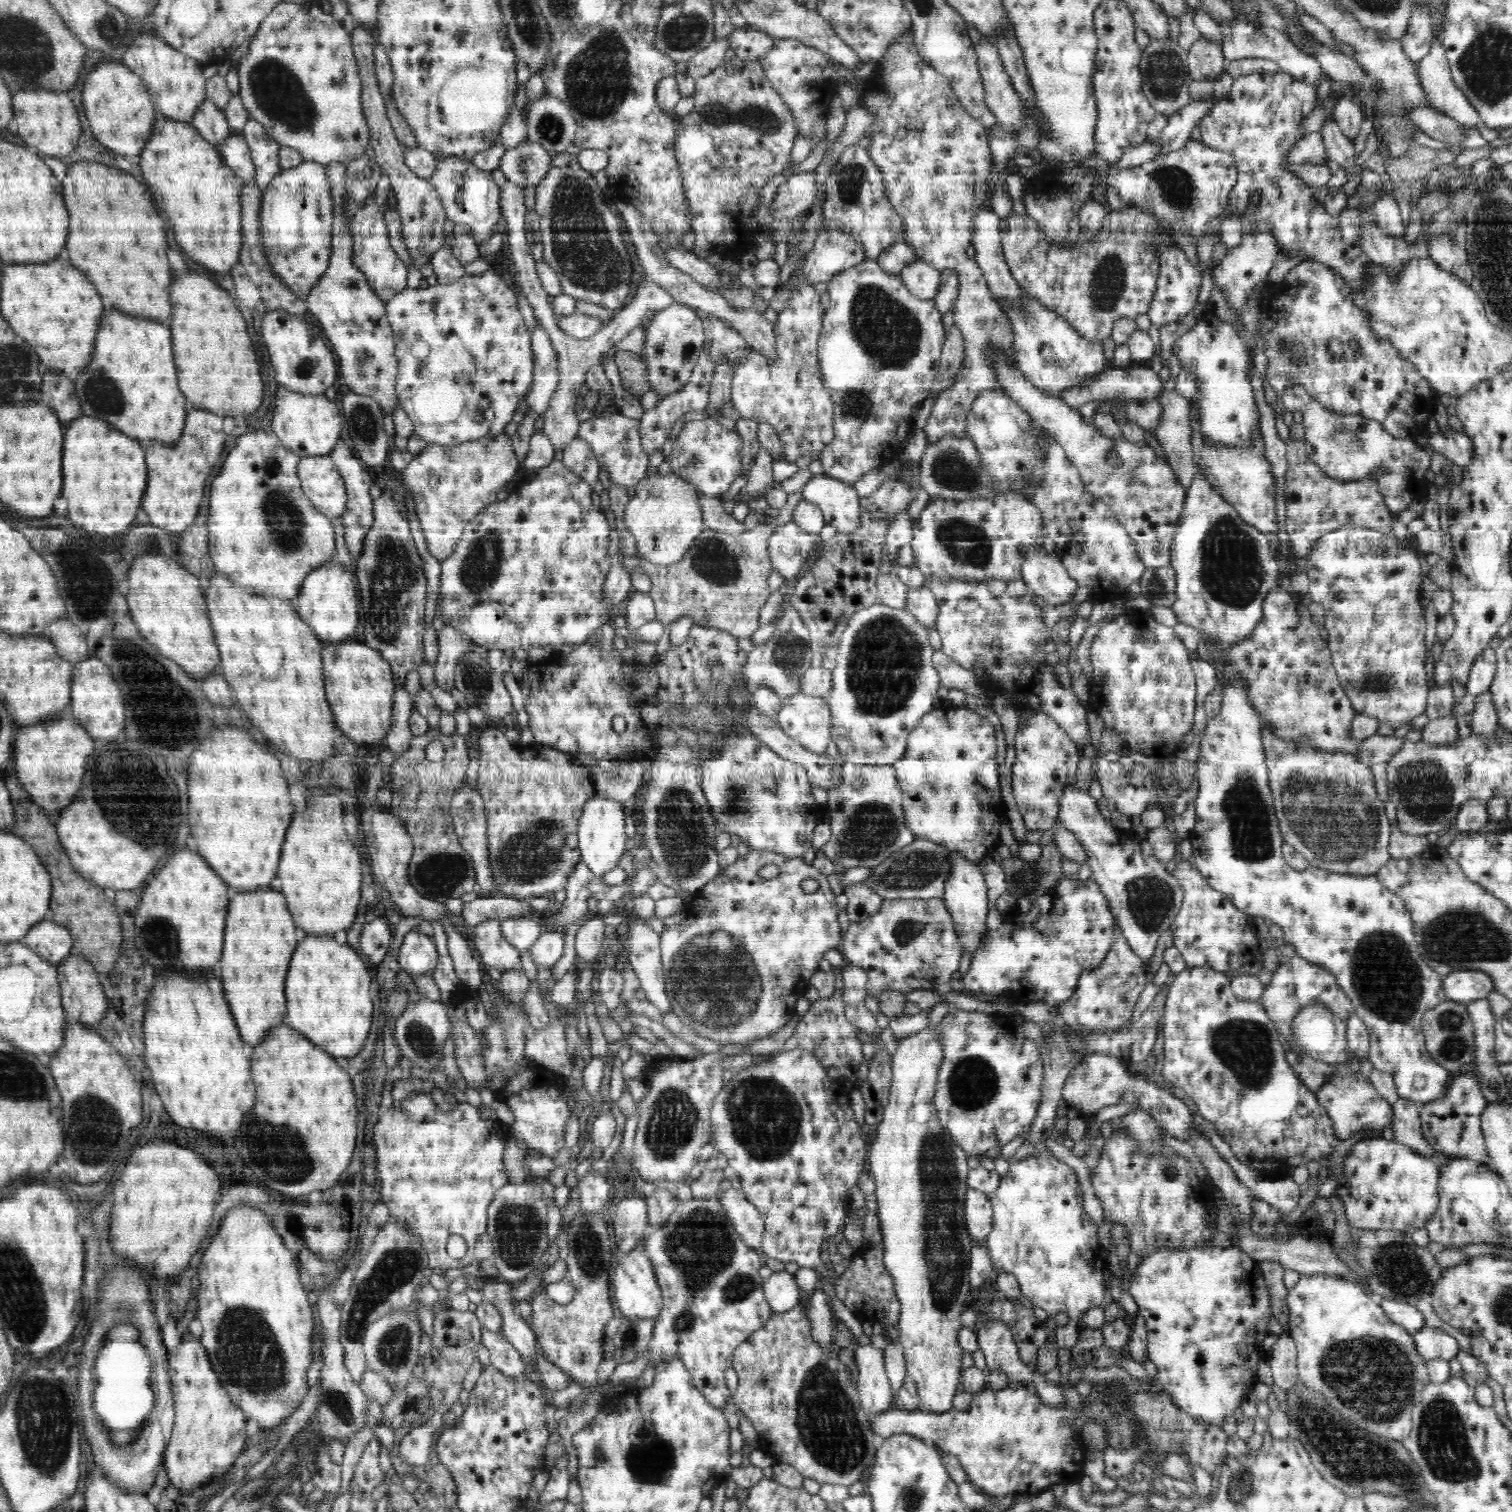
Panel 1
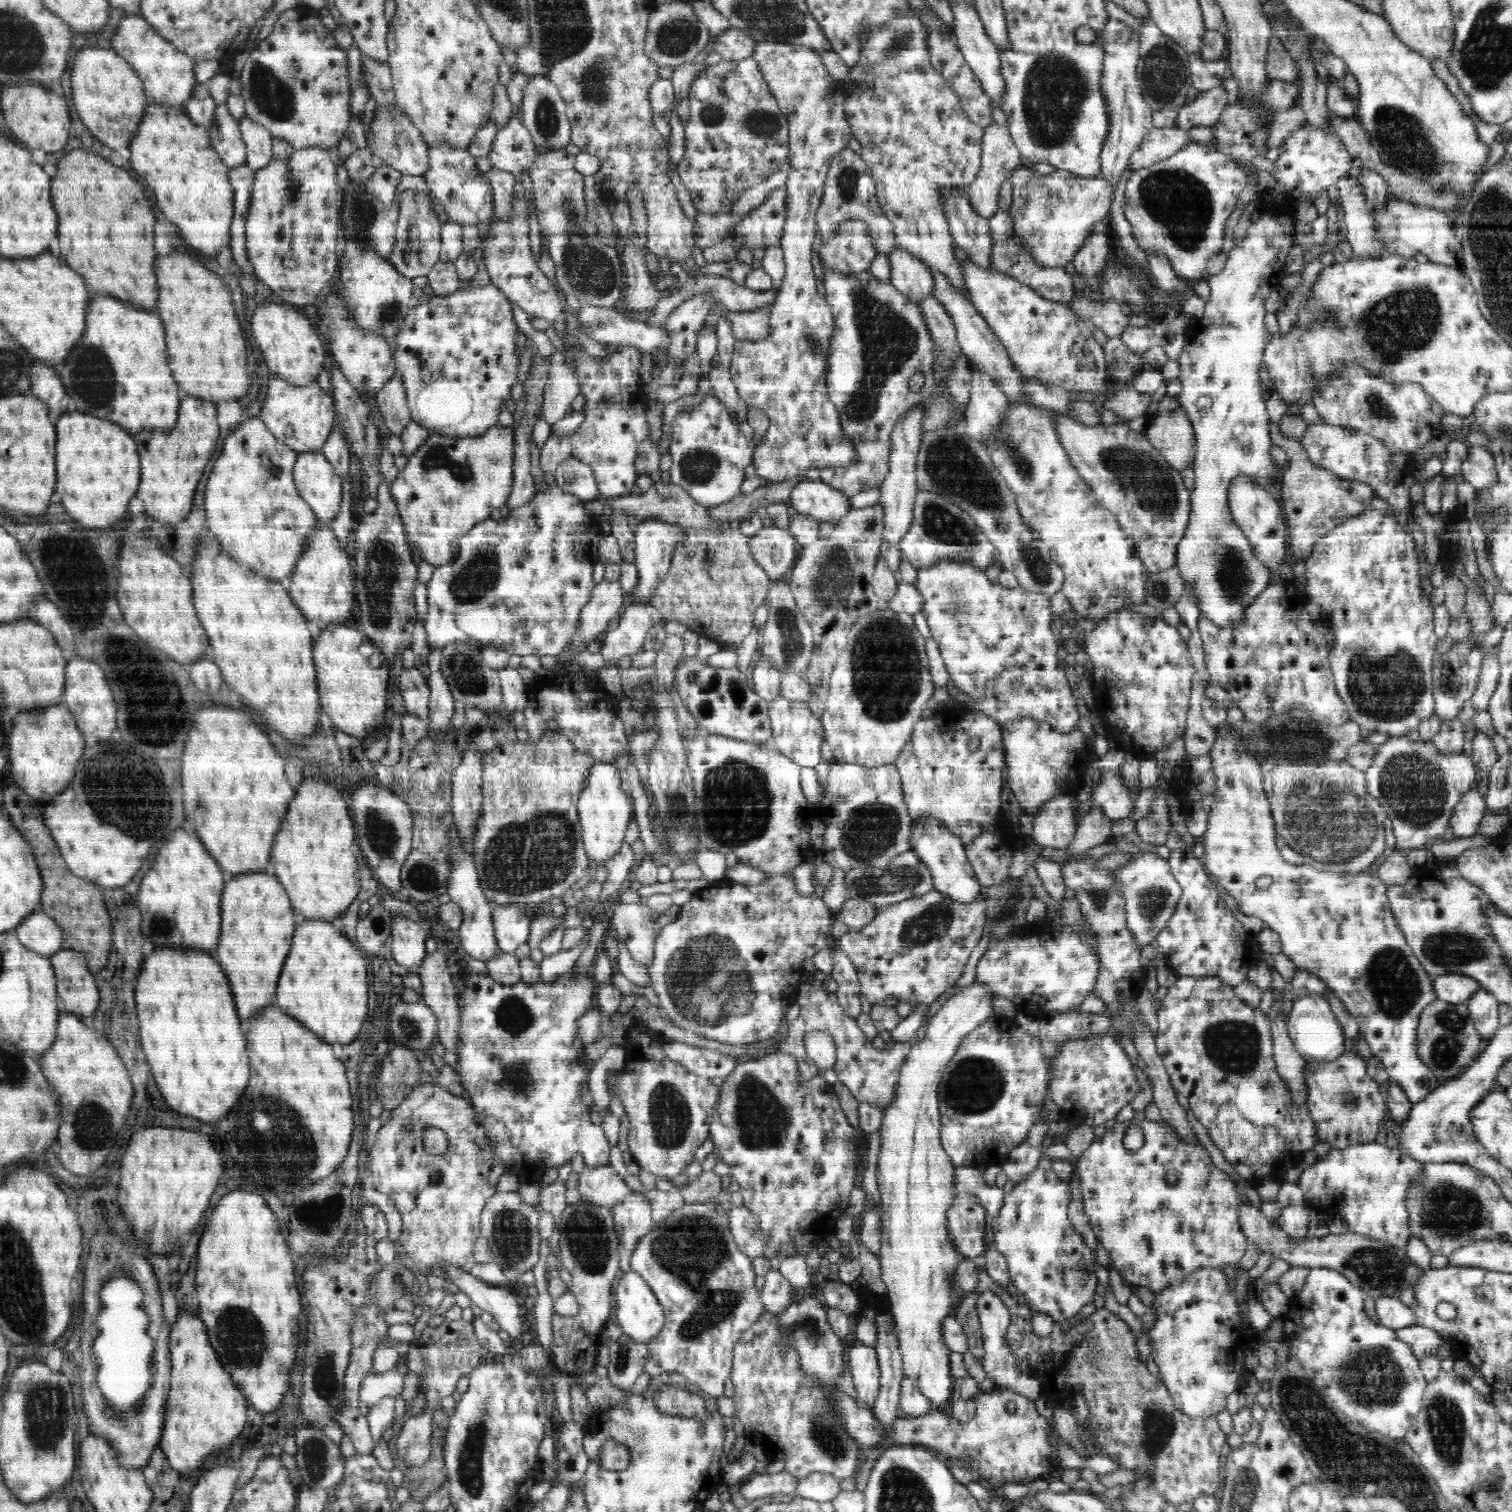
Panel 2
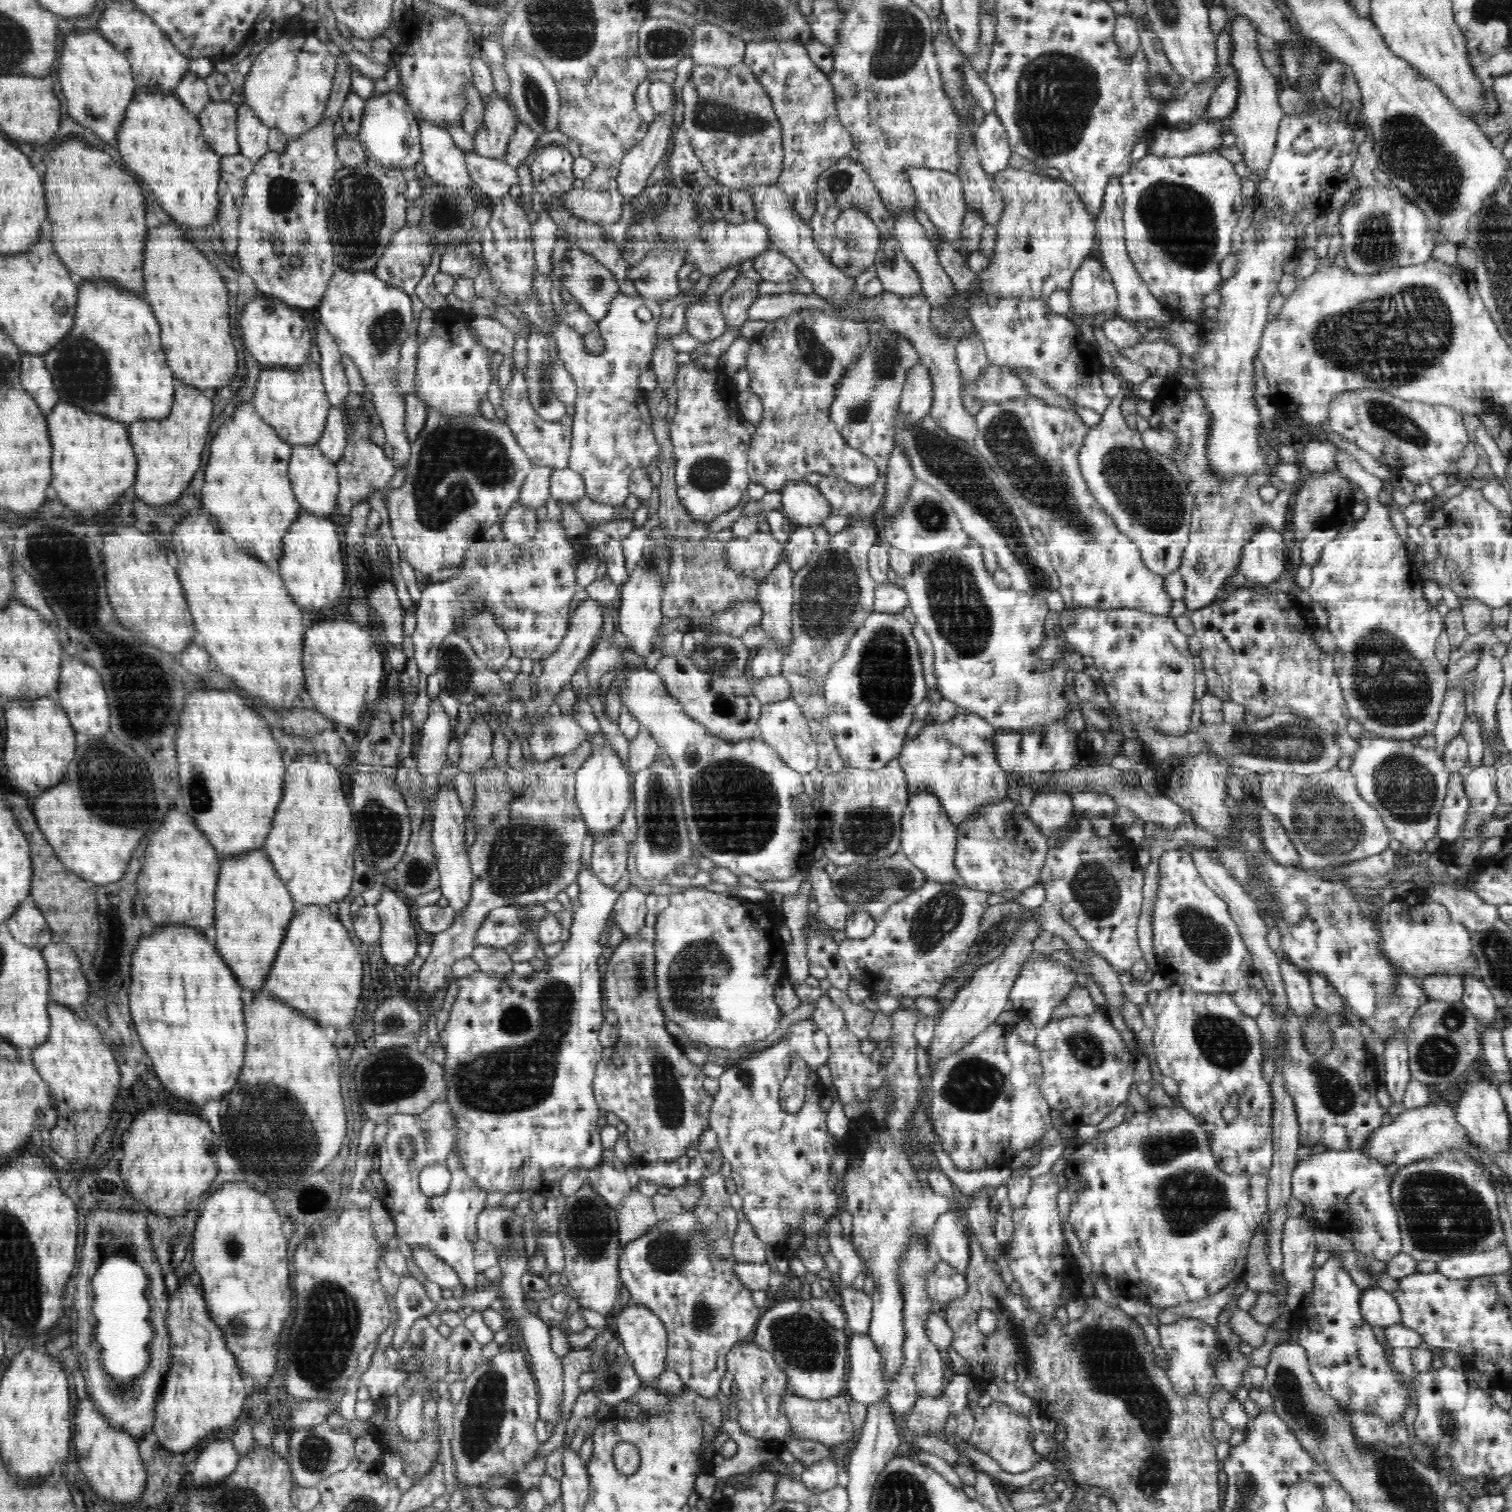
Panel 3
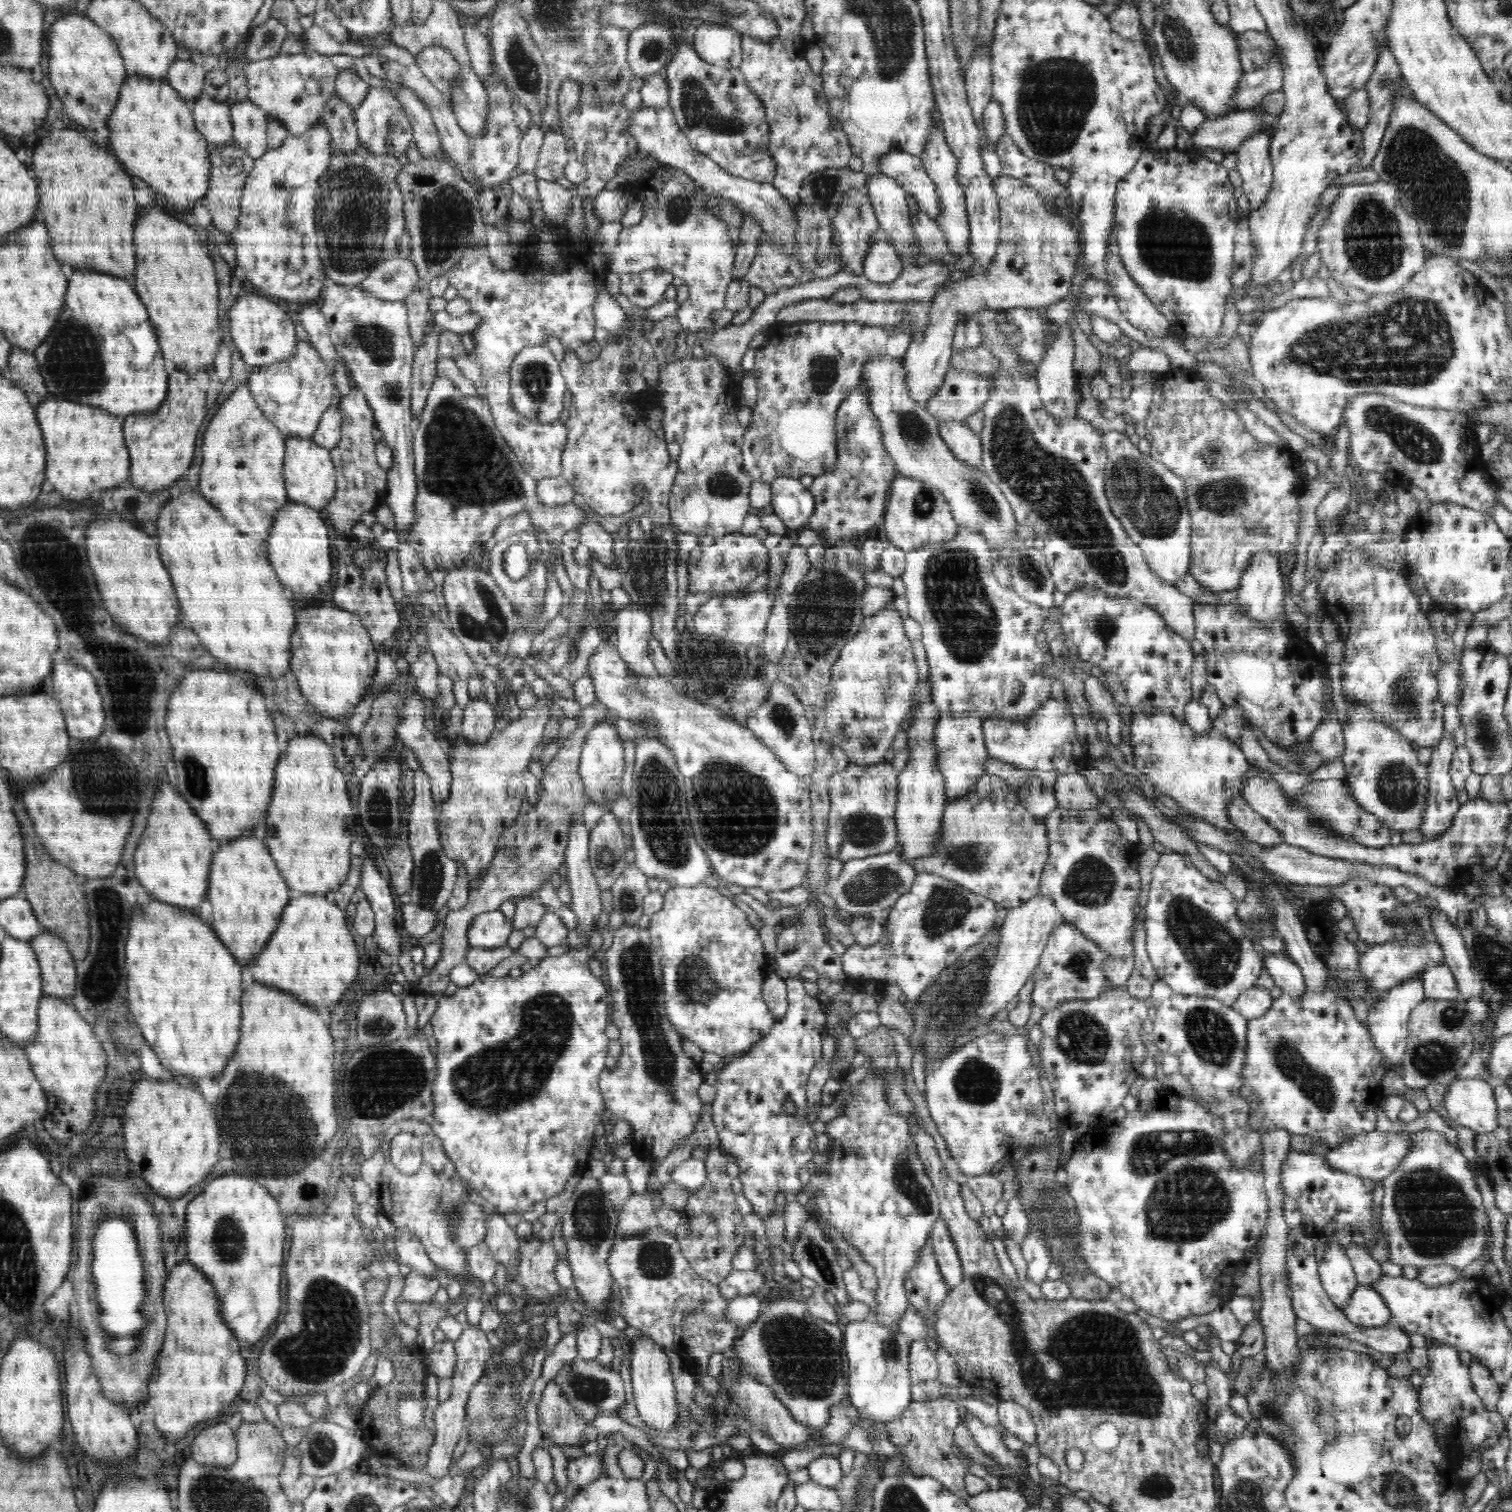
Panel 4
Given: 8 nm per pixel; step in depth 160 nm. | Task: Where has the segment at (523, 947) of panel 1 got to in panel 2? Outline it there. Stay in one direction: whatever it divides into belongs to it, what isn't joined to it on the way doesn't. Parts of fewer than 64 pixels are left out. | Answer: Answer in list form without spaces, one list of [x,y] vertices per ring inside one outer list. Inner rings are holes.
[[[514,903],[494,906],[492,920],[496,945],[502,953],[514,953],[520,944],[528,942],[531,921],[520,906]]]

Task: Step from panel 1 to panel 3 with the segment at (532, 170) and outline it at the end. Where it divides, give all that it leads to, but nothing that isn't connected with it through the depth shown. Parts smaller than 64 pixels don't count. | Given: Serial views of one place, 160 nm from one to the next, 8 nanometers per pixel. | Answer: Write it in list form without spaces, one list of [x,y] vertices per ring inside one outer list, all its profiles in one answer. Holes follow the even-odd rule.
[[[494,91],[484,99],[484,124],[473,134],[475,151],[486,158],[499,159],[506,155],[510,136],[518,125],[509,101]]]

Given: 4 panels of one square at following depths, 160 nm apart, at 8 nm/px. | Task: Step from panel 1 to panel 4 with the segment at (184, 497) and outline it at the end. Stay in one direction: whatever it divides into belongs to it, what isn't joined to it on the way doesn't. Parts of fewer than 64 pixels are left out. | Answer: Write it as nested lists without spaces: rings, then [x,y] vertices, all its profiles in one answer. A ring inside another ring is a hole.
[[[176,370],[168,377],[165,401],[155,411],[124,418],[124,440],[130,450],[130,482],[134,488],[160,492],[182,478],[194,460],[196,438],[207,411],[206,392],[198,387],[194,376]],[[156,430],[164,432],[164,438],[158,438]]]

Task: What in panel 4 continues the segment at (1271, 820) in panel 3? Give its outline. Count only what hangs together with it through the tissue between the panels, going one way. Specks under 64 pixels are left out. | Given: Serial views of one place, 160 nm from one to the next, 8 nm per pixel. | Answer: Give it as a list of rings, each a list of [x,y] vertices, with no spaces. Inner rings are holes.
[[[1241,796],[1233,798],[1225,812],[1234,826],[1237,826],[1243,836],[1262,847],[1270,847],[1285,843],[1282,833],[1272,828],[1261,814],[1258,814]]]

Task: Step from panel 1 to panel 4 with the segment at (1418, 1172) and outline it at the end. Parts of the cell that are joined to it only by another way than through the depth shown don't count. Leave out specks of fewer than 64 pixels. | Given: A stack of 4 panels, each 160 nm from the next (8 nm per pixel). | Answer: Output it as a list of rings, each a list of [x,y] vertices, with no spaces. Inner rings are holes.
[[[1293,1150],[1288,1152],[1282,1163],[1280,1180],[1286,1194],[1298,1203],[1298,1208],[1303,1212],[1306,1221],[1314,1223],[1316,1233],[1328,1238],[1346,1227],[1356,1228],[1364,1235],[1365,1244],[1369,1243],[1370,1240],[1377,1242],[1377,1245],[1371,1252],[1368,1250],[1368,1253],[1380,1263],[1388,1260],[1386,1231],[1382,1226],[1376,1227],[1376,1224],[1382,1224],[1381,1219],[1375,1222],[1373,1218],[1372,1190],[1375,1186],[1374,1180],[1338,1172],[1319,1154],[1301,1153]]]

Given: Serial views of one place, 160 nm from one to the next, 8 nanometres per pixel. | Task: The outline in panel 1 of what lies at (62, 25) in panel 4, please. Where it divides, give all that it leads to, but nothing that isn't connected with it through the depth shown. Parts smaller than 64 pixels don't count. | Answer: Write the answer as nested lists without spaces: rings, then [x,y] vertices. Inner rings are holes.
[[[100,62],[83,77],[81,101],[90,130],[100,144],[122,156],[139,156],[157,121],[151,96],[140,76],[123,62]]]

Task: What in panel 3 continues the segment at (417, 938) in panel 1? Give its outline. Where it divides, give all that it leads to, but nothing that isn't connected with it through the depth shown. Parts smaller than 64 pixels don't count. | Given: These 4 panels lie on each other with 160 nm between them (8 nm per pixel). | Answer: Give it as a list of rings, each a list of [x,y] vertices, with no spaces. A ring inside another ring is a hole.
[[[386,888],[373,905],[382,927],[379,941],[382,955],[392,965],[407,966],[417,955],[419,944],[408,902]]]

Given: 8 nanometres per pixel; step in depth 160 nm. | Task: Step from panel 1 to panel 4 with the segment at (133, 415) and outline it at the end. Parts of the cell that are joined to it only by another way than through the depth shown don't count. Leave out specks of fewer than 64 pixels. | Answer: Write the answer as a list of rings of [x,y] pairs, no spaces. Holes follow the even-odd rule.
[[[76,270],[68,280],[58,324],[34,349],[40,374],[46,378],[48,396],[104,408],[122,418],[155,411],[167,397],[169,376],[162,354],[156,354],[160,352],[158,338],[146,310],[126,280],[92,270]]]

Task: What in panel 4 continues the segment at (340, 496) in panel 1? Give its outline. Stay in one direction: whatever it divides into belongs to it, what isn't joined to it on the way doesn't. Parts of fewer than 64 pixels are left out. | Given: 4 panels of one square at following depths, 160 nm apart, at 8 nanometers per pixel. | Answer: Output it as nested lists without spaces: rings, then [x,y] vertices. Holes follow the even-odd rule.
[[[286,438],[284,482],[289,501],[306,505],[320,512],[336,492],[336,477],[337,473],[328,449],[316,444],[312,438]]]

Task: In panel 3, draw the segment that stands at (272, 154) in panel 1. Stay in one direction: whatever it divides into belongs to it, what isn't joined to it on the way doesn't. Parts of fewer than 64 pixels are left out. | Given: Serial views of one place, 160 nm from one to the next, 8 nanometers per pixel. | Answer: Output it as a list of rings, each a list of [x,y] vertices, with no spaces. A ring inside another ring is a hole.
[[[242,104],[237,108],[238,144],[241,153],[254,164],[269,151],[267,142],[270,129],[256,117],[248,105]]]

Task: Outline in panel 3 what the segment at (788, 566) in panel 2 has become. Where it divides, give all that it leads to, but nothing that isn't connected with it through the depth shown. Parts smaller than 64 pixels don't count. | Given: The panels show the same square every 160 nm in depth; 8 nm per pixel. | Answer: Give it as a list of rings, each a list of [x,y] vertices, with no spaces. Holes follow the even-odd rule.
[[[759,531],[747,538],[728,540],[725,561],[736,574],[761,580],[776,568],[780,559],[786,558],[784,554],[784,544],[780,544],[770,532]]]

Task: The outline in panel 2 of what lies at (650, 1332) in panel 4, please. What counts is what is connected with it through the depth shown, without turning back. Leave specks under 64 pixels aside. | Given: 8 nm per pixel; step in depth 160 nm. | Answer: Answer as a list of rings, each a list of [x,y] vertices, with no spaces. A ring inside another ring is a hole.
[[[712,1200],[684,1203],[638,1241],[629,1261],[631,1271],[652,1289],[665,1314],[660,1334],[648,1345],[644,1371],[651,1377],[678,1372],[702,1393],[717,1399],[724,1396],[724,1382],[731,1378],[734,1345],[766,1313],[760,1291],[754,1286],[753,1259],[738,1250],[730,1233],[729,1217],[720,1214]]]

